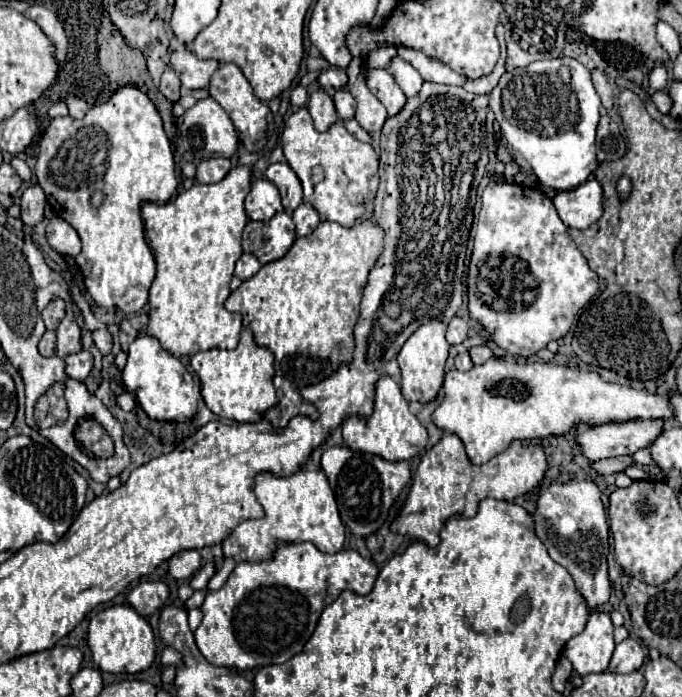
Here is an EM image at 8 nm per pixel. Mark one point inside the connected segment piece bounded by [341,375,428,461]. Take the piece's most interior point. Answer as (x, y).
(391, 432)

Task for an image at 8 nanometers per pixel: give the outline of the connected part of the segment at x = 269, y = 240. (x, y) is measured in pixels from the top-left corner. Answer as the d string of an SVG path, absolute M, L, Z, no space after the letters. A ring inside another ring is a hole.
M275 215L269 221L249 221L243 231L243 251L253 253L261 263L281 259L295 241L295 225L289 215Z

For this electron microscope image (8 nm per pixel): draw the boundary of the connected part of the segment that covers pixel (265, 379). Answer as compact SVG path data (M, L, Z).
M243 329L239 345L233 351L199 351L191 355L189 365L201 381L201 395L207 407L217 417L235 419L237 423L257 423L261 419L261 413L277 403L273 389L273 361L273 353L267 347L255 343L251 329Z

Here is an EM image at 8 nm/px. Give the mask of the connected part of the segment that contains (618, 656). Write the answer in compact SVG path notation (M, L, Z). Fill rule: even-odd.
M627 637L625 641L621 641L615 647L609 671L615 671L615 673L637 671L637 669L641 669L643 659L645 659L645 653L643 653L641 643L635 641L635 639L631 639L631 637Z

